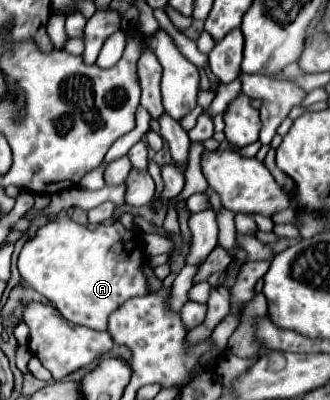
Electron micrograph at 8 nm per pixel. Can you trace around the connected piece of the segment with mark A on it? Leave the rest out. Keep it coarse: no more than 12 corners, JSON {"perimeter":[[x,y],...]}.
{"perimeter":[[50,221],[20,275],[68,321],[106,331],[148,293],[120,221]]}

